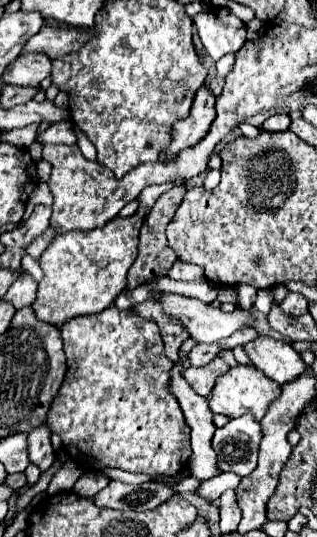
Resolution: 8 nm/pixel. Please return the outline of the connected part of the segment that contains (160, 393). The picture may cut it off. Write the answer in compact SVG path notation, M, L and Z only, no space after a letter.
M108 307L100 313L66 321L60 327L60 333L68 359L68 371L56 399L50 405L48 425L56 435L60 435L72 461L78 463L78 467L90 471L118 467L130 473L146 475L174 475L186 469L192 455L190 427L184 421L178 401L168 391L170 369L174 363L164 355L164 343L158 325L134 315L130 309L118 311L116 307Z

